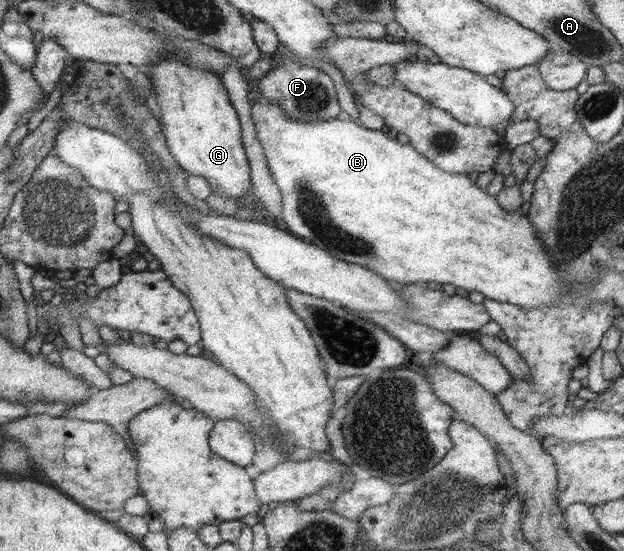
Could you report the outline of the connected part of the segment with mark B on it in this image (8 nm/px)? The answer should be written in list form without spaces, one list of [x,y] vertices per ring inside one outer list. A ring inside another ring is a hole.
[[[261,96],[252,105],[251,118],[258,144],[262,148],[267,167],[274,184],[281,194],[280,225],[291,235],[299,239],[313,243],[322,250],[329,251],[334,258],[344,262],[354,263],[358,266],[368,267],[376,274],[381,275],[386,281],[394,281],[400,284],[421,284],[434,282],[439,285],[452,285],[469,292],[480,292],[483,298],[489,298],[496,302],[507,302],[524,308],[538,308],[548,306],[551,302],[560,299],[561,294],[567,292],[566,284],[560,280],[559,270],[555,267],[551,256],[543,247],[530,218],[521,214],[519,208],[515,211],[502,209],[497,199],[488,195],[481,182],[470,180],[466,173],[451,173],[443,171],[429,161],[424,155],[414,151],[406,144],[390,140],[379,130],[370,130],[362,127],[358,121],[344,121],[333,118],[332,120],[318,120],[315,122],[298,122],[290,120],[278,108],[277,104],[270,104]]]

